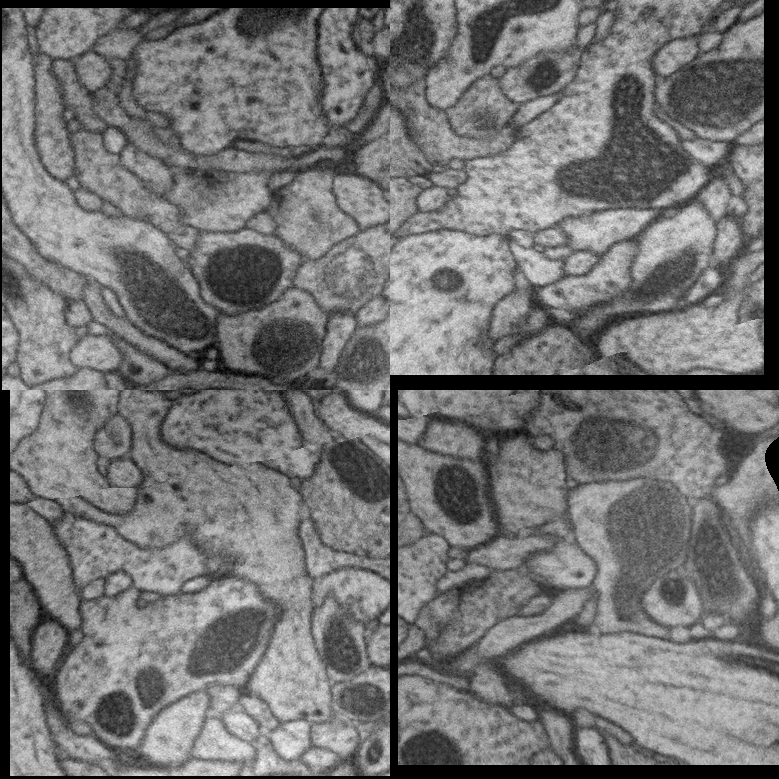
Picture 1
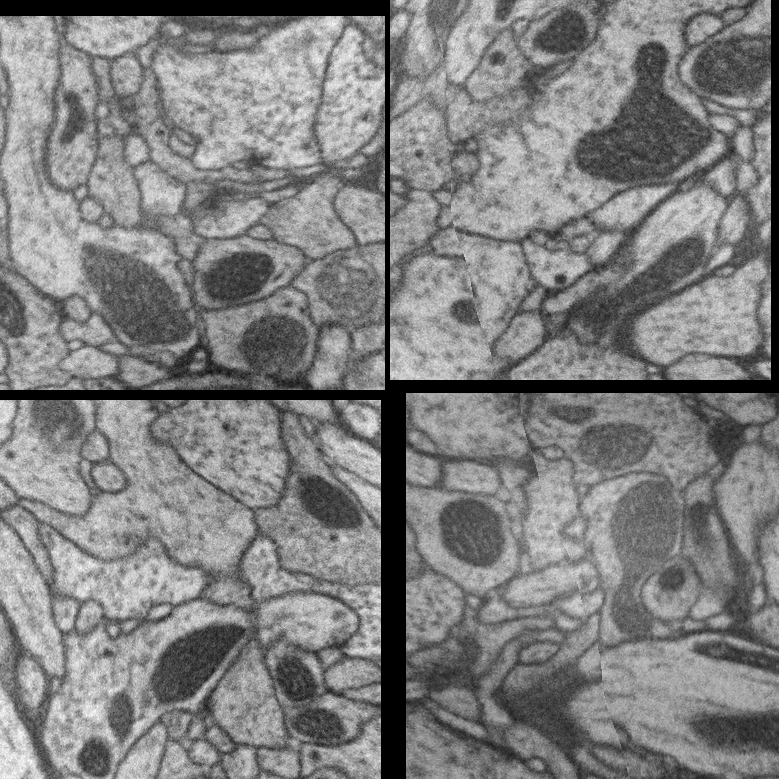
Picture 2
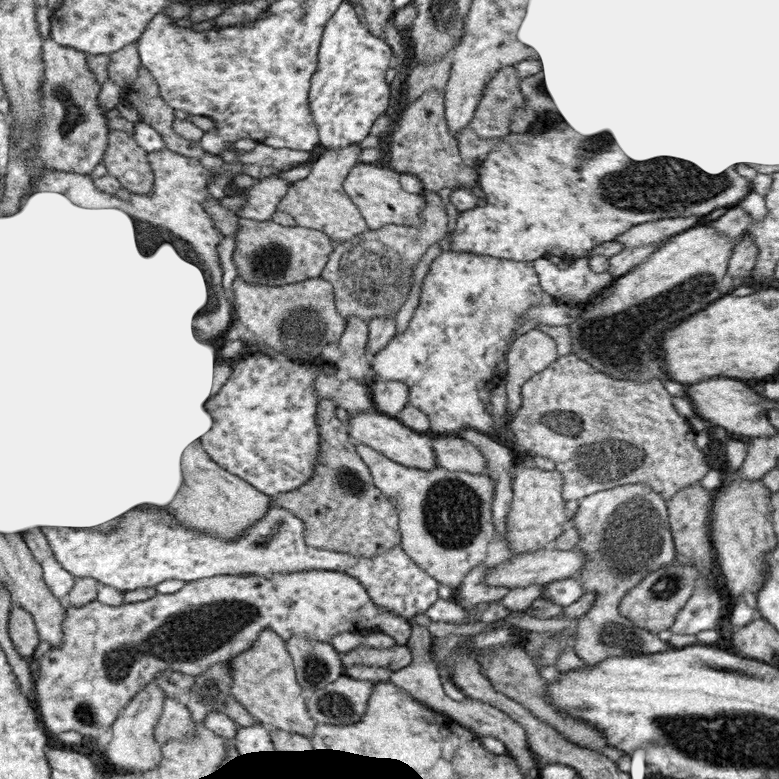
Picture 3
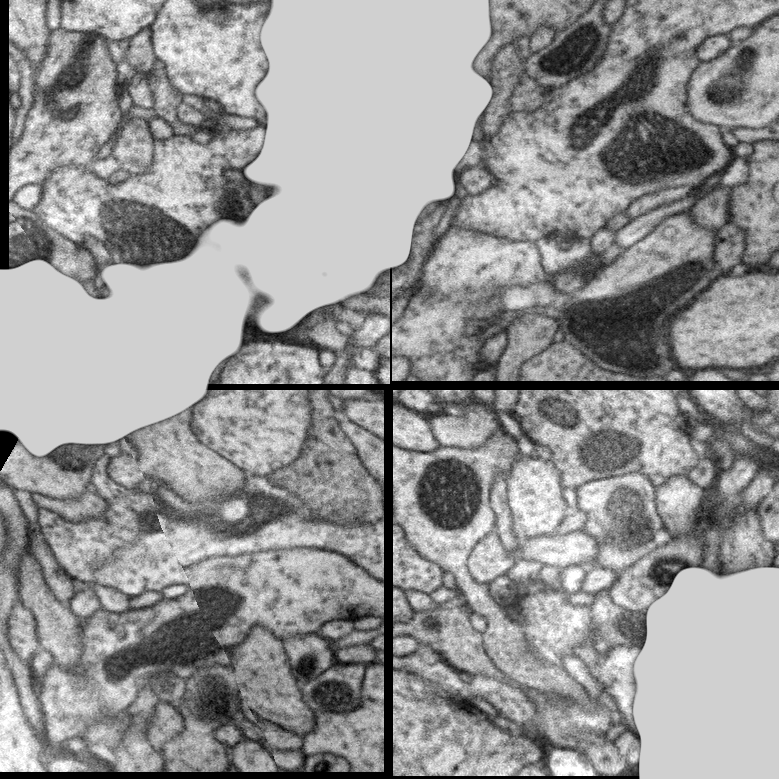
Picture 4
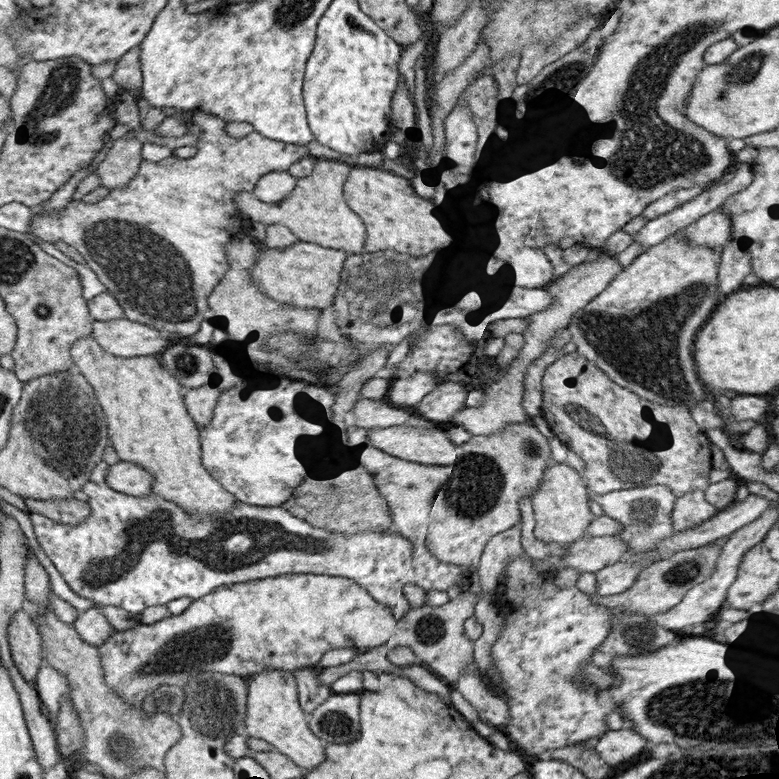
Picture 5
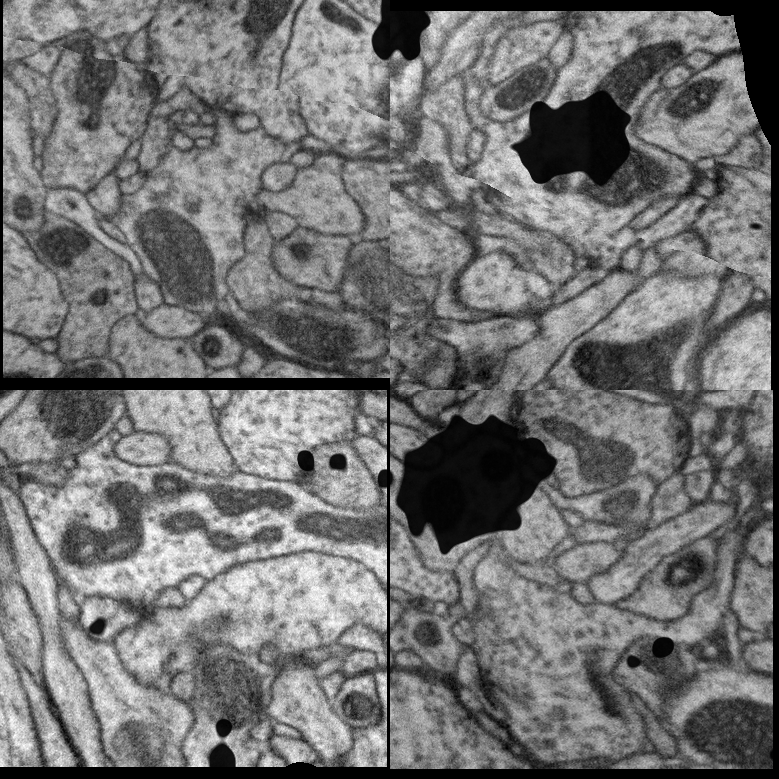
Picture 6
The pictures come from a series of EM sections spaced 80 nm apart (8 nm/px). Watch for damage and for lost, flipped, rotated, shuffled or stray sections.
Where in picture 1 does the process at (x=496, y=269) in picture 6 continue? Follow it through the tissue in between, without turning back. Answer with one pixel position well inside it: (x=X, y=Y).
(x=418, y=338)

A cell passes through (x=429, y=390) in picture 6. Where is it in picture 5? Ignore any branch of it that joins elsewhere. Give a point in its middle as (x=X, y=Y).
(x=446, y=399)

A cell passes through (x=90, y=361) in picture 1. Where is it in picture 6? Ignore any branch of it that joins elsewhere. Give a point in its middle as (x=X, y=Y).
(x=164, y=321)

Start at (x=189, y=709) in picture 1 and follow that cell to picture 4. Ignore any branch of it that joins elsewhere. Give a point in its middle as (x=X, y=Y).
(x=136, y=763)

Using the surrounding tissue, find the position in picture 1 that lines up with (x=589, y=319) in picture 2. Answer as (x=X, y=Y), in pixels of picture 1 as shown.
(x=574, y=320)

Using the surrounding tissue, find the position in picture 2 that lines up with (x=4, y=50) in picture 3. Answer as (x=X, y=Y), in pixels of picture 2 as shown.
(x=14, y=48)

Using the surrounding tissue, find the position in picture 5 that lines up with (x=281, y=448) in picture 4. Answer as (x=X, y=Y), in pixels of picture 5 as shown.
(x=283, y=480)

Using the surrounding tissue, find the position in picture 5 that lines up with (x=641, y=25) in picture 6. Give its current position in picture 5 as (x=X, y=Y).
(x=686, y=0)

